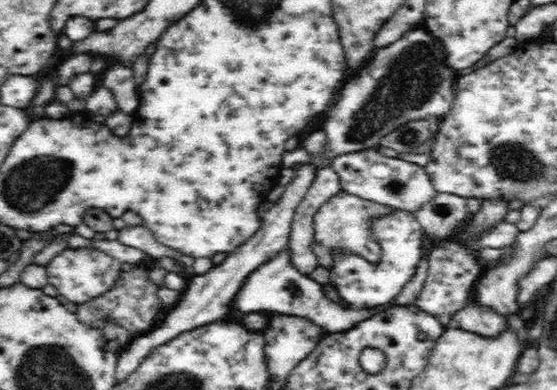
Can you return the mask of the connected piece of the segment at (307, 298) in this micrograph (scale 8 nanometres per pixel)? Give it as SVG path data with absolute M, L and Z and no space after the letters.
M281 252L269 263L263 264L257 273L249 279L249 285L245 285L245 293L241 293L241 301L237 301L237 309L245 313L255 313L255 311L275 311L275 314L282 316L293 316L307 319L319 326L326 334L341 333L353 329L361 321L365 321L373 315L387 310L393 303L389 301L387 305L371 309L345 309L338 300L325 296L321 283L316 278L307 278L295 271L289 264L289 252Z

